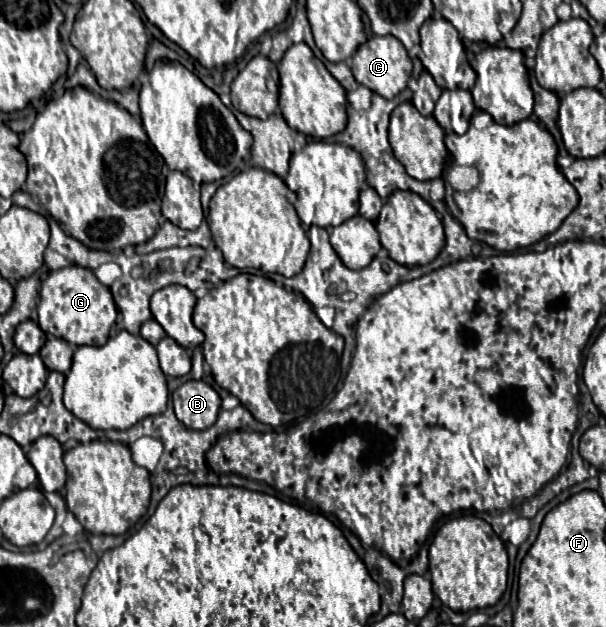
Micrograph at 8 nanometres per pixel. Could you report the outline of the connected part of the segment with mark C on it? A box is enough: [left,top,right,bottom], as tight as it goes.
[352,36,412,98]

